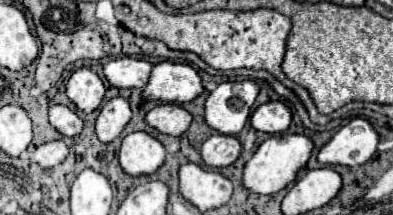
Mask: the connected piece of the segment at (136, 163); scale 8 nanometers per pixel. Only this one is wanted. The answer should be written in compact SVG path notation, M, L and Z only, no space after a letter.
M130 133L122 141L120 167L130 177L156 173L166 161L166 149L148 133Z

